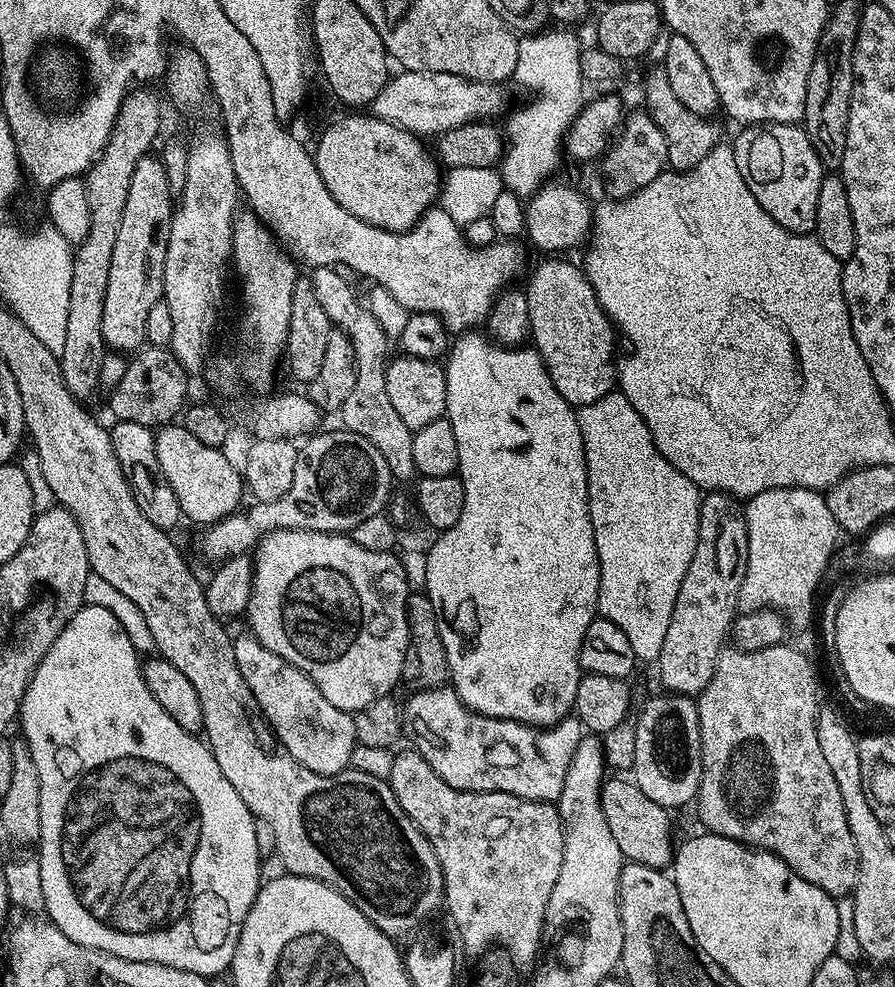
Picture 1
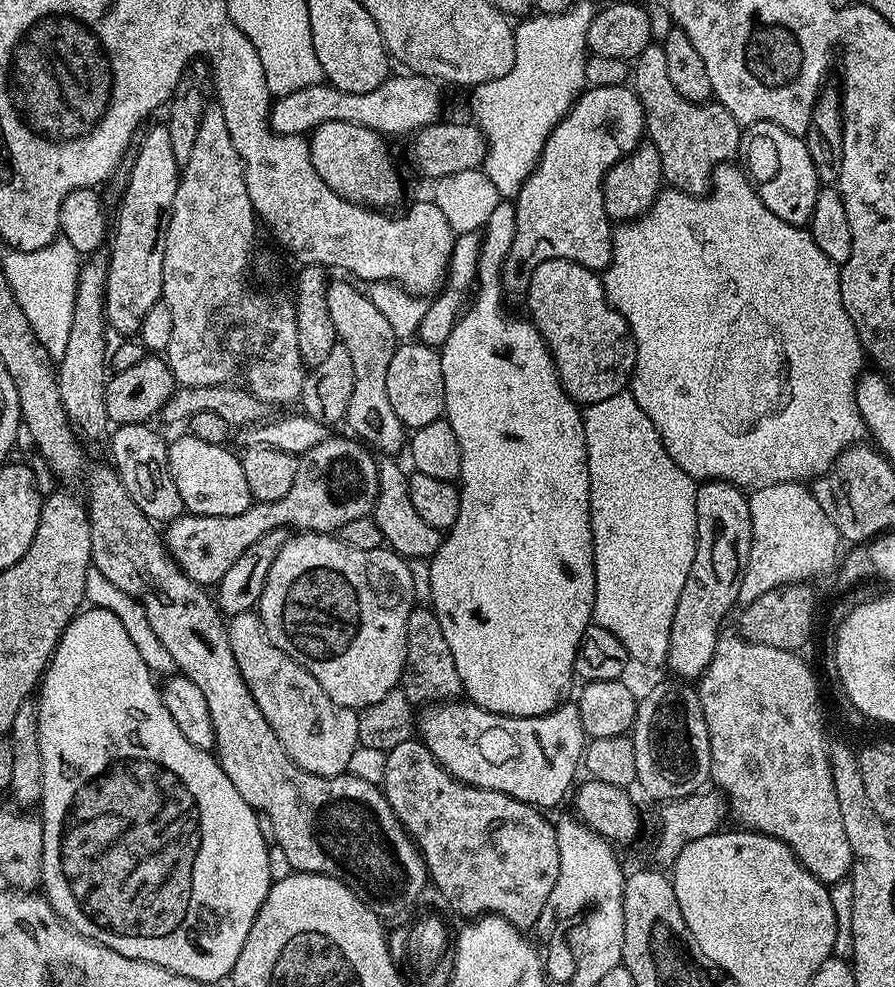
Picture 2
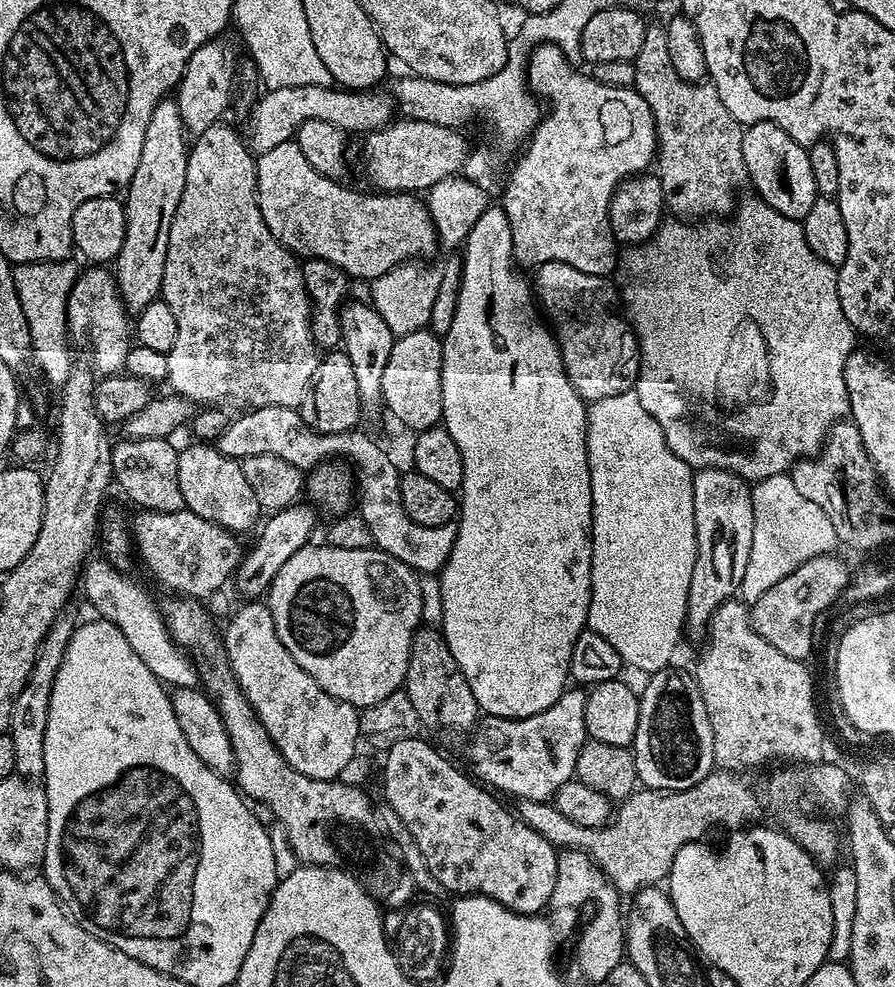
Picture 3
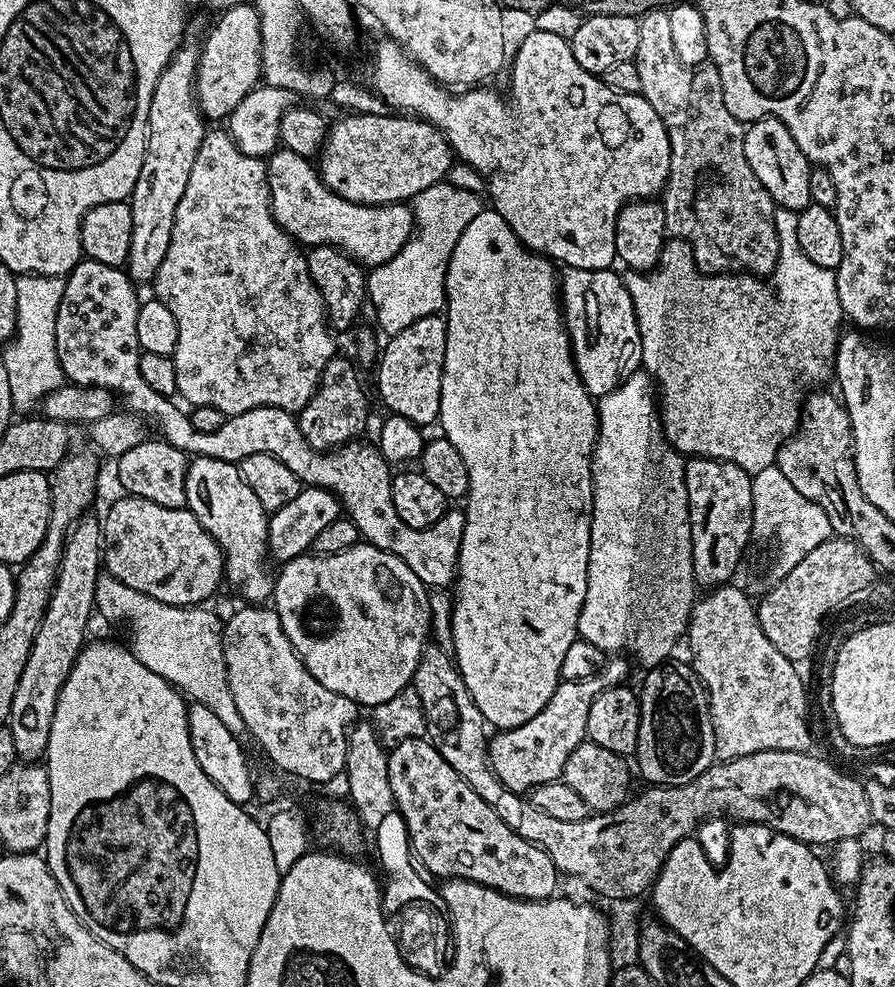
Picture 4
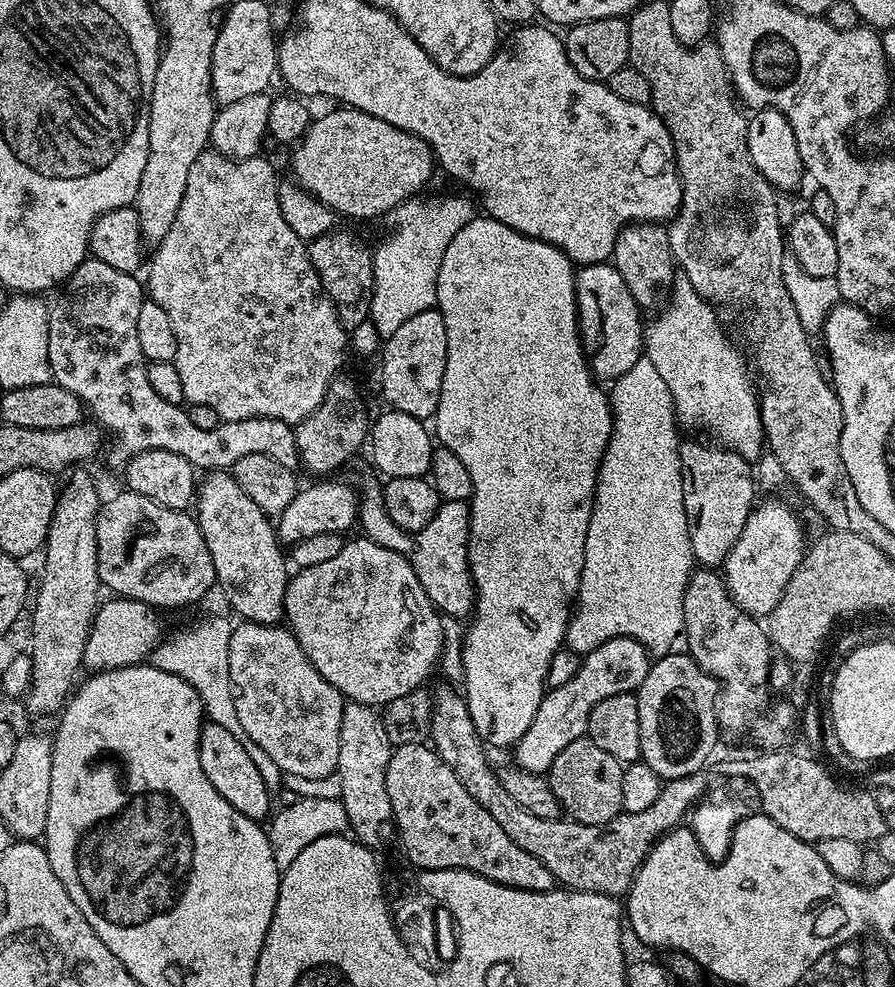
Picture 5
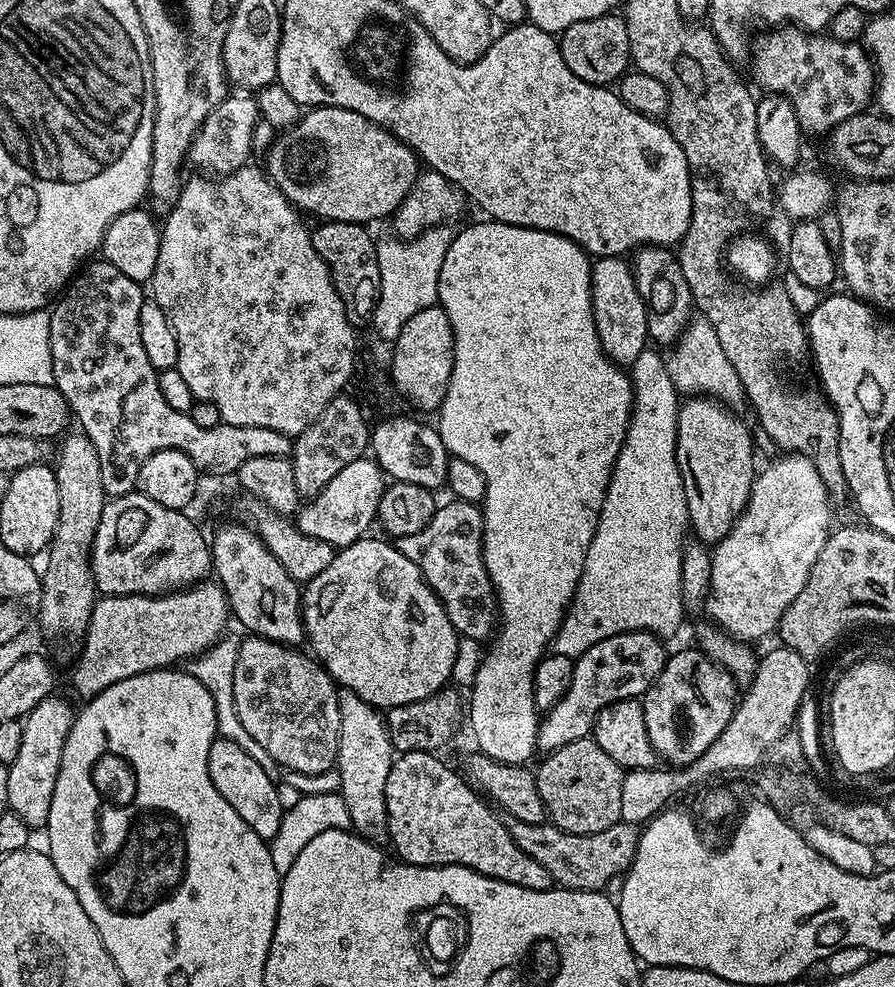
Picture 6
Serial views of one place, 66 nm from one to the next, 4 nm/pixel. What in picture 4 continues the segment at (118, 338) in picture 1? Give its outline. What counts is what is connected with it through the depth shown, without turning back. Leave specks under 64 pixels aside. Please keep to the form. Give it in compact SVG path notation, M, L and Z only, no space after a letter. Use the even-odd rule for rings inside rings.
M181 43L154 86L154 98L150 98L148 115L148 141L142 162L142 174L134 186L130 203L132 206L132 237L126 271L133 281L155 281L158 266L166 258L166 246L174 226L174 210L182 202L182 193L190 178L194 158L198 158L198 146L206 131L206 121L196 105L196 71L199 47L194 43Z

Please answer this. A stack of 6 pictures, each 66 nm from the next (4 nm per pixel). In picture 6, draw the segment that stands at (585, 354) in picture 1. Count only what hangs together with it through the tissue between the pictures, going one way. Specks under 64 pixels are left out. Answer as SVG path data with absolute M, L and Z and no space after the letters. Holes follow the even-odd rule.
M601 256L592 266L592 309L594 310L594 322L598 330L600 344L604 352L617 366L631 366L642 354L644 348L649 347L648 339L648 308L644 299L638 294L638 286L634 282L632 265L627 259L618 256Z

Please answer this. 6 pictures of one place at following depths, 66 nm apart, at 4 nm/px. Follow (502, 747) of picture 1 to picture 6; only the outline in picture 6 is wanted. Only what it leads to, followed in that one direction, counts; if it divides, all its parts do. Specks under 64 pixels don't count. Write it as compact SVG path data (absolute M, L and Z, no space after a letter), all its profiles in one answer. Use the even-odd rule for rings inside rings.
M623 632L614 634L614 638L602 638L598 646L590 646L586 654L582 654L572 666L572 677L568 693L565 694L553 708L543 713L536 729L536 746L541 753L547 754L566 746L575 740L585 739L591 733L598 714L606 706L619 700L634 700L643 697L648 688L662 674L670 652L664 649L665 641L652 632Z

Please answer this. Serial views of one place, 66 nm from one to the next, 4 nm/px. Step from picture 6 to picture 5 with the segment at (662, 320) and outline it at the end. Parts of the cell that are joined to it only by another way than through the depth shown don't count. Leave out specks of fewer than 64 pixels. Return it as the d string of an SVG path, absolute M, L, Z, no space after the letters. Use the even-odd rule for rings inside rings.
M633 222L626 225L614 242L610 260L622 274L626 286L630 286L630 294L634 294L641 309L659 310L669 303L672 286L678 279L678 265L663 223Z

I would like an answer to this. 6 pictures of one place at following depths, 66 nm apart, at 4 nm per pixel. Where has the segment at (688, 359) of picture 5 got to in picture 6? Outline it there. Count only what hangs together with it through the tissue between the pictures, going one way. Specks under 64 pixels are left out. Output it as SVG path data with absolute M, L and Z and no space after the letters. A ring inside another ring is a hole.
M693 319L669 352L672 353L667 353L666 367L681 393L711 396L725 406L733 406L745 399L738 374L734 366L730 366L726 354L722 354L722 342L718 342L718 334L707 320Z

